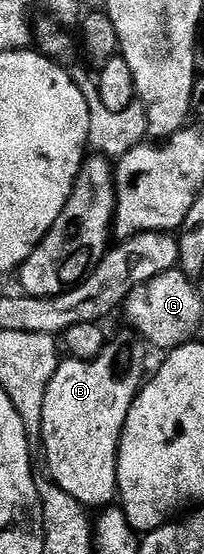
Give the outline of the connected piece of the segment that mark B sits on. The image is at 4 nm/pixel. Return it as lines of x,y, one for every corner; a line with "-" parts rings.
129,333
126,334
120,335
115,342
114,339
107,341
100,356
92,360
67,357
59,361
56,372
44,392
40,441
42,450
46,453
46,466
50,469
49,477
84,508
109,507
118,493
118,445
134,397
144,385
142,369
146,366
147,350
141,341
135,340

